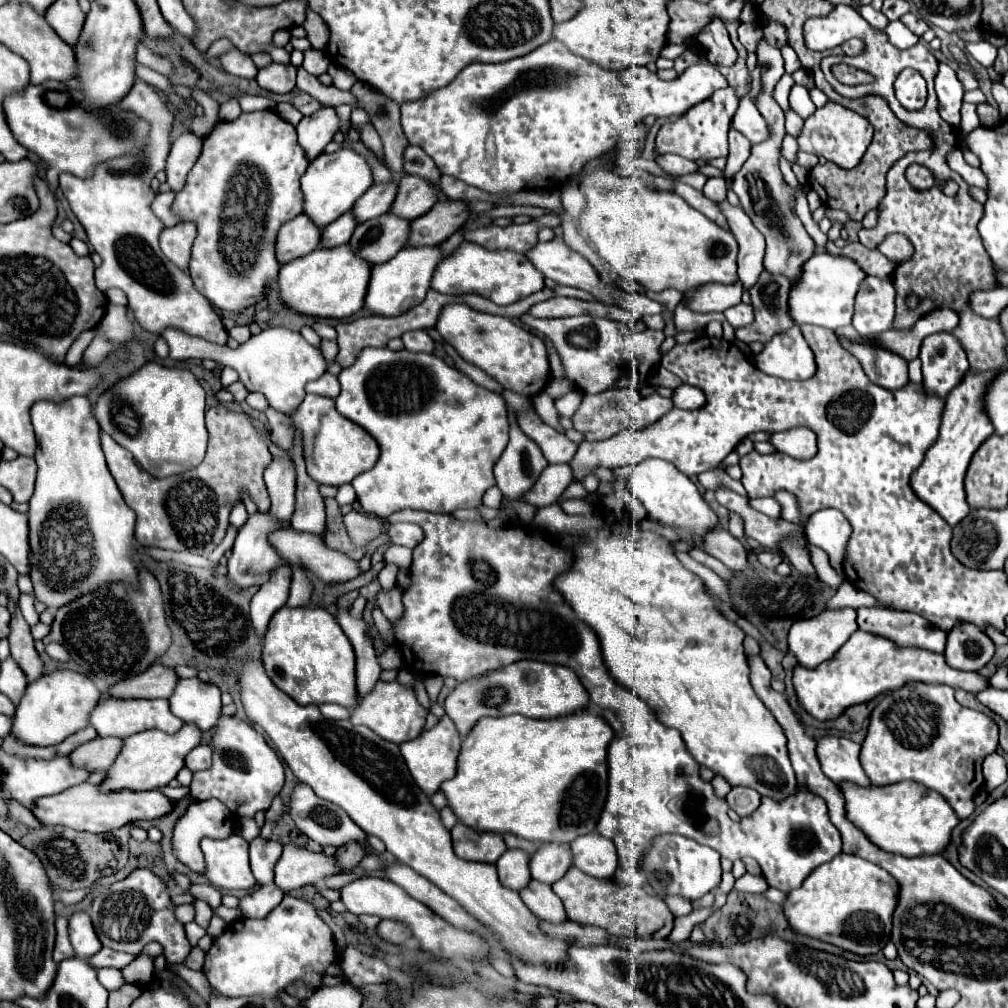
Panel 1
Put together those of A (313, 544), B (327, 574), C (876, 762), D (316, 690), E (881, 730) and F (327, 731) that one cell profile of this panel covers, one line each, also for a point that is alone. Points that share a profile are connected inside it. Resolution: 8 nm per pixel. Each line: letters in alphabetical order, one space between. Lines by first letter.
A B
C E
D
F

